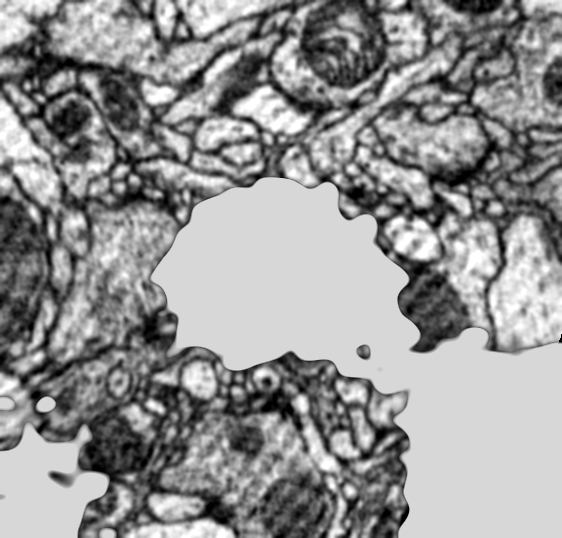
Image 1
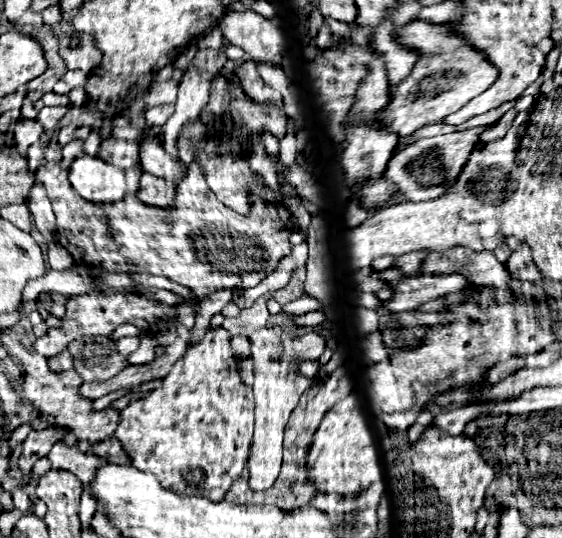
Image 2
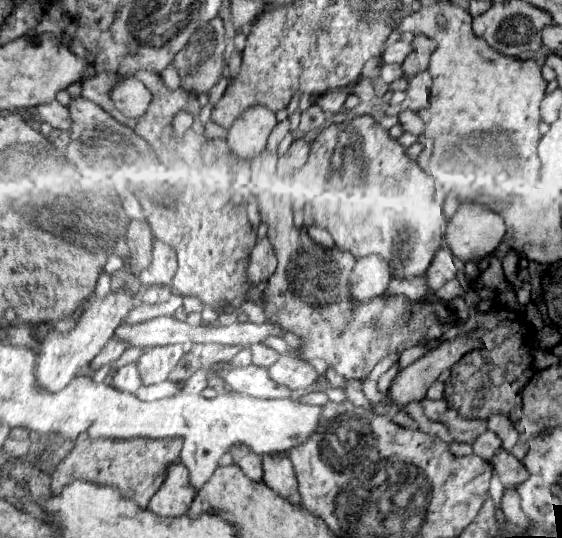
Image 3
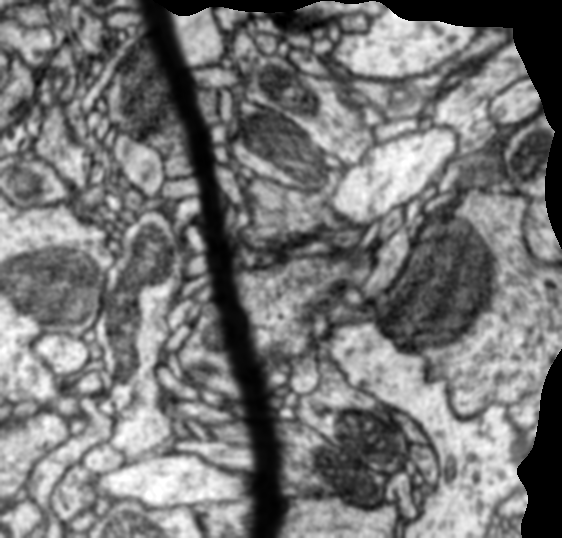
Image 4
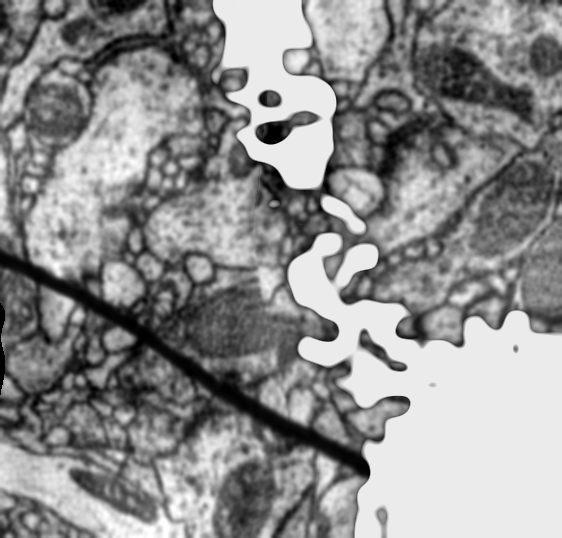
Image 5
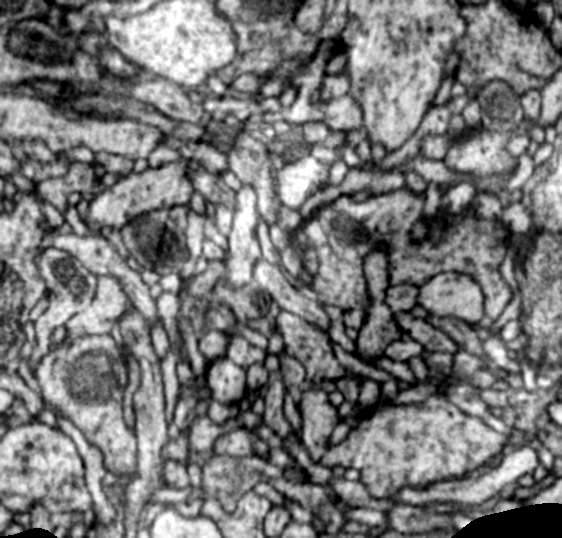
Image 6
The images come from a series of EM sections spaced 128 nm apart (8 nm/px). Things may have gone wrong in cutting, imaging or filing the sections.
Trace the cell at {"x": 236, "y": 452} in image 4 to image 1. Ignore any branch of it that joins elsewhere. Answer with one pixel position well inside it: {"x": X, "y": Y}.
{"x": 215, "y": 133}

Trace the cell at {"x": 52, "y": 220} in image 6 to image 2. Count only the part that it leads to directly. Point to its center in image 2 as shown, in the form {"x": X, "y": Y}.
{"x": 482, "y": 271}

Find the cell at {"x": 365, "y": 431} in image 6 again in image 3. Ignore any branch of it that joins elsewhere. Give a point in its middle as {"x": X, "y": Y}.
{"x": 473, "y": 93}

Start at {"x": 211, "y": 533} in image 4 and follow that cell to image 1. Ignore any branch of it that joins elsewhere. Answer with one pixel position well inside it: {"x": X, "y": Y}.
{"x": 239, "y": 67}

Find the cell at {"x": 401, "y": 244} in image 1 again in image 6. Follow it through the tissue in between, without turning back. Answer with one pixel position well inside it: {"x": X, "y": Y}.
{"x": 447, "y": 294}

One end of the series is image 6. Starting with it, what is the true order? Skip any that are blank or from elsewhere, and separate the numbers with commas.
6, 2, 5, 3, 1, 4

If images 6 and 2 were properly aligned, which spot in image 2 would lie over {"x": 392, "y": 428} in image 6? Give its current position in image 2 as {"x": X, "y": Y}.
{"x": 177, "y": 16}

